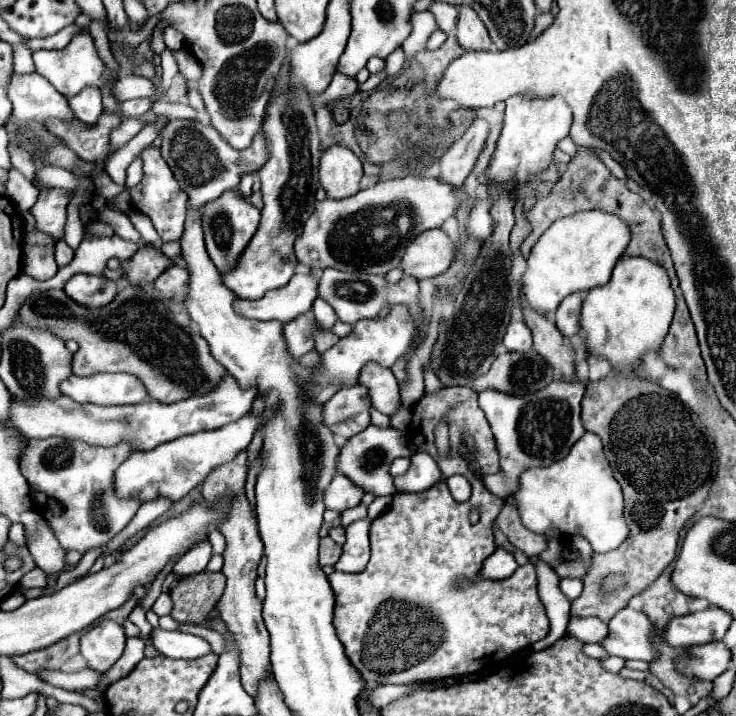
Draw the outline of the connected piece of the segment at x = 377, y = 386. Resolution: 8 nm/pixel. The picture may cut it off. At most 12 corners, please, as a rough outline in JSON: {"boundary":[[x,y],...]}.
{"boundary":[[369,363],[359,383],[373,407],[391,417],[401,403],[391,369]]}

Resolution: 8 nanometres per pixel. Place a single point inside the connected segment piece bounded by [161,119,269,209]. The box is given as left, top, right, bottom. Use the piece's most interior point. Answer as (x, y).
(206, 166)

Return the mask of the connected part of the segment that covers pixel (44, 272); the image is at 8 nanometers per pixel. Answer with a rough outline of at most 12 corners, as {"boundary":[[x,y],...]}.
{"boundary":[[55,243],[25,245],[21,271],[45,281],[57,273]]}

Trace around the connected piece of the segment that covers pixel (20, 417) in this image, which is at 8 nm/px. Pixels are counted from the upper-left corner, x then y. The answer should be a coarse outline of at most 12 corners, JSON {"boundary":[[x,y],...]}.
{"boundary":[[225,373],[207,395],[99,407],[11,399],[27,439],[155,449],[251,411],[257,387]]}

